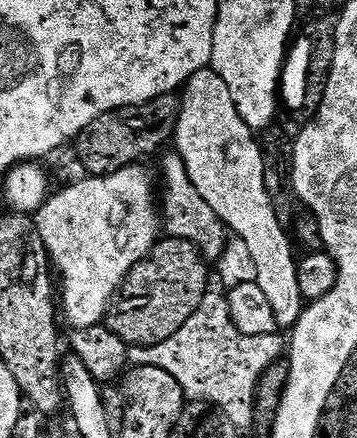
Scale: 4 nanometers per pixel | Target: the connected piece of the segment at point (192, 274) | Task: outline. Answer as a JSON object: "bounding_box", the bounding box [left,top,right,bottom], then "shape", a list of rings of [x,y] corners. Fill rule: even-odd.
{"bounding_box":[107,238,211,349],"shape":[[[162,238],[147,255],[131,268],[129,276],[121,282],[107,312],[108,328],[133,349],[135,347],[153,347],[156,343],[168,344],[169,339],[176,331],[205,302],[207,292],[211,287],[209,286],[209,271],[205,266],[207,266],[206,260],[195,244],[183,239]]]}

